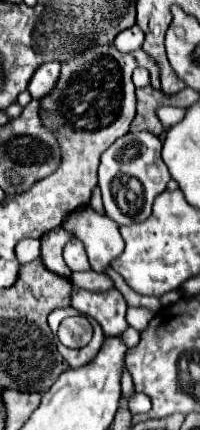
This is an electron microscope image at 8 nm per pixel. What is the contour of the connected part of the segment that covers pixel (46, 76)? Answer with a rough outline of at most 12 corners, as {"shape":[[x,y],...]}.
{"shape":[[60,63],[40,65],[28,83],[32,99],[40,99],[58,79]]}

